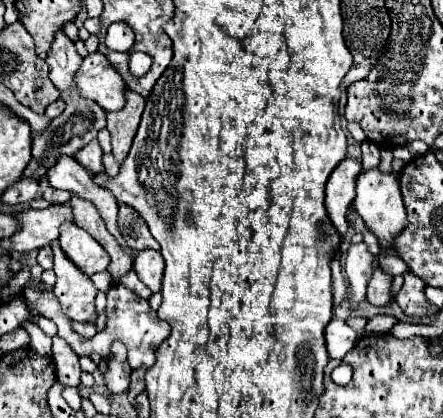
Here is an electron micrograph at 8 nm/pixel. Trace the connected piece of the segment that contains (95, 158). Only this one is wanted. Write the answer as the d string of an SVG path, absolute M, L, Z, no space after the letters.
M97 139L91 141L89 145L85 145L79 153L75 153L75 159L77 159L83 167L87 167L93 175L97 175L97 173L105 173L105 167L103 167L101 157L103 157L103 149L99 147Z

